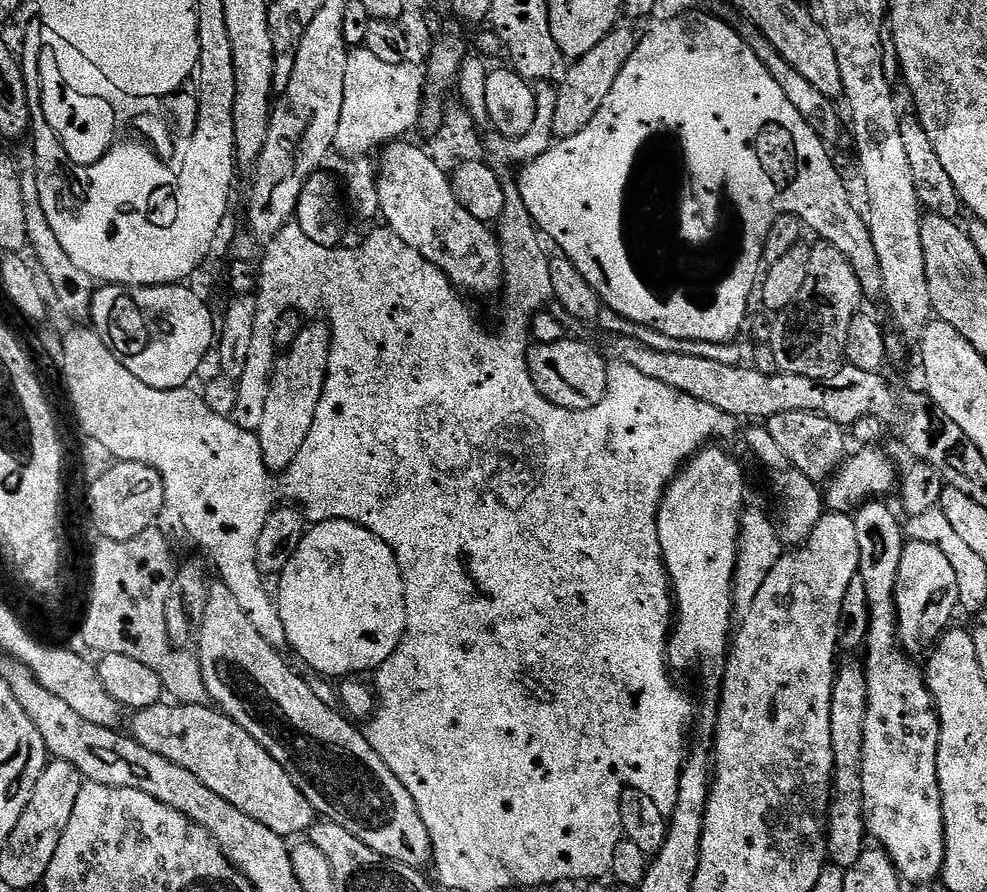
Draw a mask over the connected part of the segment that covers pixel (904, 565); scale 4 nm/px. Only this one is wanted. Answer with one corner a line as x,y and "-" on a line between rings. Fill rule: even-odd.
911,539
904,545
901,566
898,568
895,600
898,644
908,654
931,653
940,637
955,621
952,619
960,608
960,579
950,558
942,554
940,547

